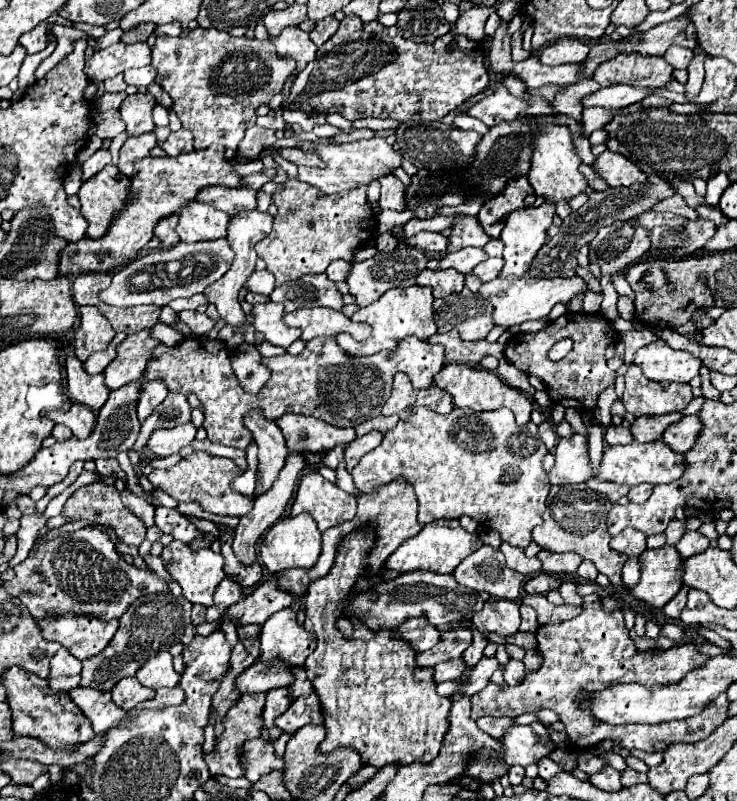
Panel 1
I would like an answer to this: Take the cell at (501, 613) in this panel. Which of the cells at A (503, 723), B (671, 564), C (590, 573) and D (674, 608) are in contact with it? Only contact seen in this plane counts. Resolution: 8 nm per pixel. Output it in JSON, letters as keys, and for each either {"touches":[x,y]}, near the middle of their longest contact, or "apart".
{"A":"apart","B":"apart","C":"apart","D":"apart"}

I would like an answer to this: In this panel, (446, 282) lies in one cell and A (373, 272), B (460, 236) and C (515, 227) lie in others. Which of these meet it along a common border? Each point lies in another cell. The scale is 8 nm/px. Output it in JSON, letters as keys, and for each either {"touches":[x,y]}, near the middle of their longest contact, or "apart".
{"A":{"touches":[418,274]},"B":"apart","C":"apart"}

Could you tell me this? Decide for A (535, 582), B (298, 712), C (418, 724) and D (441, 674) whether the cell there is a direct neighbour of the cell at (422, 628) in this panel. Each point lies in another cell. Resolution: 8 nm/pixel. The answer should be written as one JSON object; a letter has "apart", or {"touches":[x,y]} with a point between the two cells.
{"A":"apart","B":"apart","C":{"touches":[404,642]},"D":"apart"}

